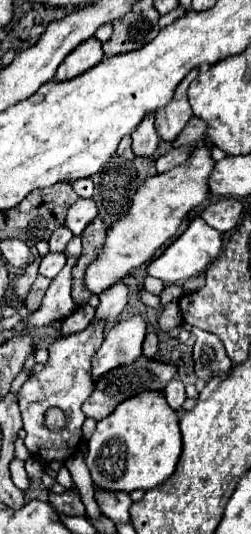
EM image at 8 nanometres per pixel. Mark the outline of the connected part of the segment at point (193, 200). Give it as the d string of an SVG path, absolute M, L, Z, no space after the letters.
M201 146L191 154L191 158L183 166L171 168L163 174L155 174L137 188L137 192L131 198L129 210L121 214L117 222L111 224L101 252L85 270L85 286L91 294L105 292L115 282L123 280L131 270L153 260L155 252L175 236L183 216L209 196L207 176L211 174L213 164L215 160L211 160L209 146Z

